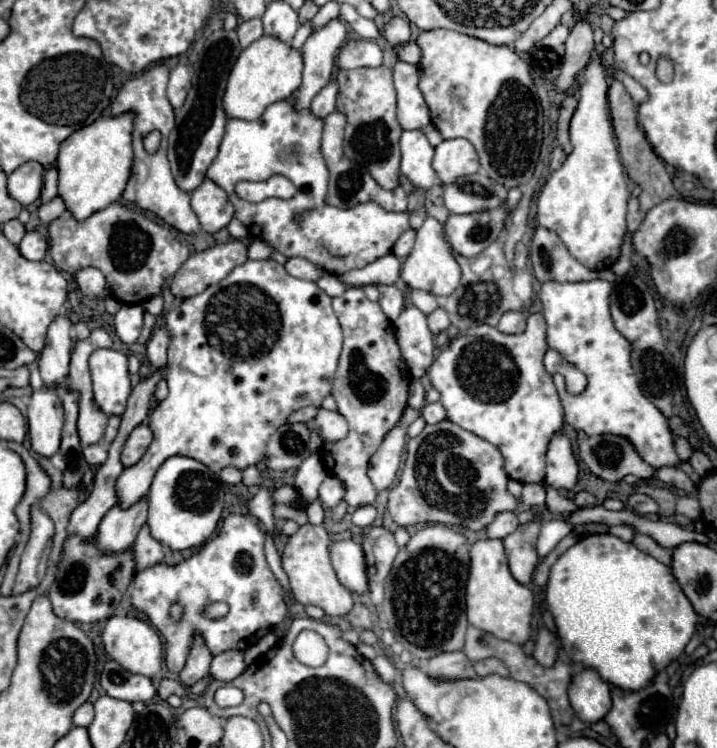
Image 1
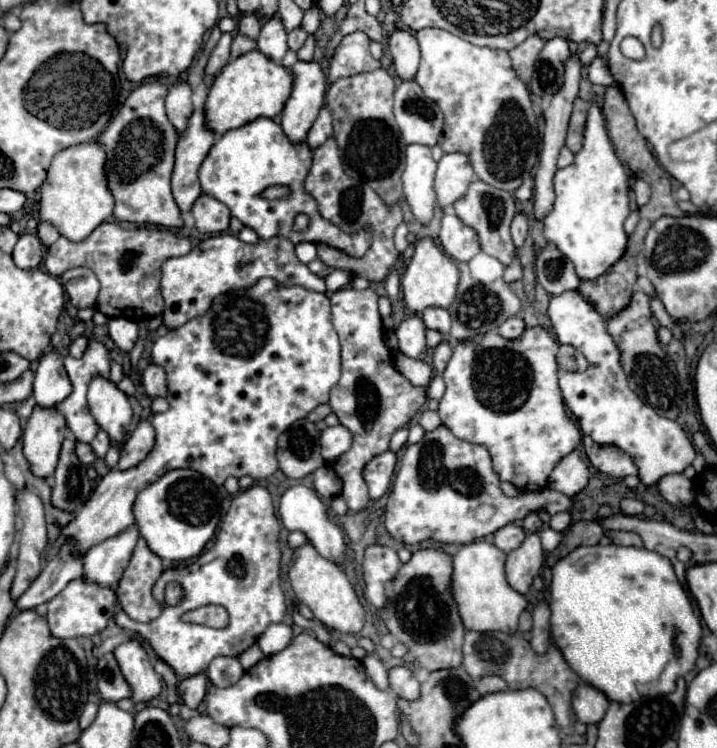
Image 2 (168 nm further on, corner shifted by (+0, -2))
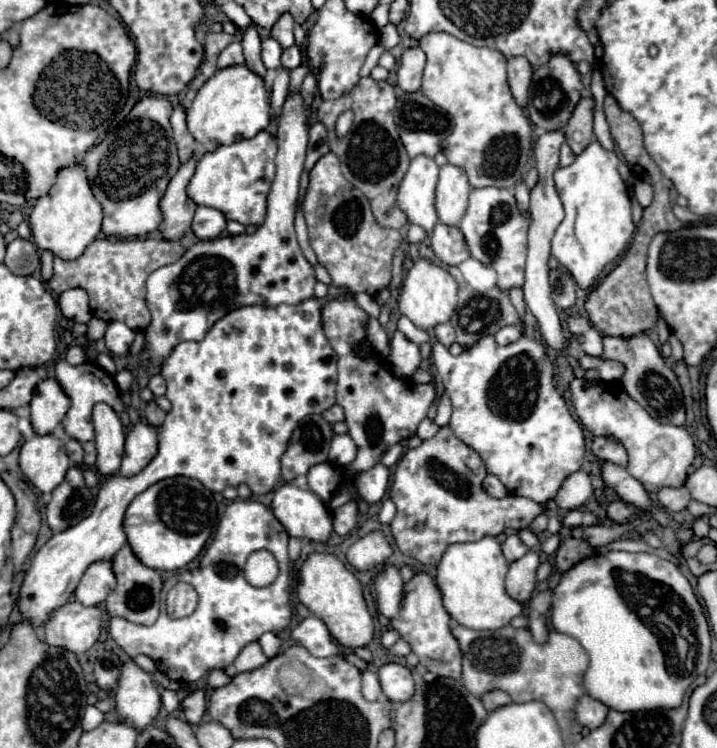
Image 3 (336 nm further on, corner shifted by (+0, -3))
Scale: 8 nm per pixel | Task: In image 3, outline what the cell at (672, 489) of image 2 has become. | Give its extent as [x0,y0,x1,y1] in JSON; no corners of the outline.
[657,486,691,512]

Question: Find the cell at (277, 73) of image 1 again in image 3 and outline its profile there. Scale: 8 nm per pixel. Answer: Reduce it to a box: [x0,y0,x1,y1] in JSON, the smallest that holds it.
[187,66,269,152]

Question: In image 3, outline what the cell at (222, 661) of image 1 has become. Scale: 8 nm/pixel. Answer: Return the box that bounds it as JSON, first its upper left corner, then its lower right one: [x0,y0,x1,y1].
[207,670,231,688]

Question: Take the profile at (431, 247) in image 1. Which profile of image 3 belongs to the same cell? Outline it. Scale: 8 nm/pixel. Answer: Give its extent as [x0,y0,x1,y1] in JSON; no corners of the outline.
[399,258,457,330]

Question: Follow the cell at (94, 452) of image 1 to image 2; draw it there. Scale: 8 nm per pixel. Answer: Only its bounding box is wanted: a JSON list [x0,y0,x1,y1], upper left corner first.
[77,443,97,465]

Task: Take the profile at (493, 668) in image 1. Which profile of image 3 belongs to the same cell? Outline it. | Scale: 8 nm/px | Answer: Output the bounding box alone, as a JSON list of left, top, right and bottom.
[481,690,511,712]

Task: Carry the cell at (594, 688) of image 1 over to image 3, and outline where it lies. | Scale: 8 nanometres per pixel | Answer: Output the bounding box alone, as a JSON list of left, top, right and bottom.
[577,696,609,730]

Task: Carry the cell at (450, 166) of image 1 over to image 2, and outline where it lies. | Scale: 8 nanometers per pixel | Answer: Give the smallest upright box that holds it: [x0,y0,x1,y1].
[435,153,475,207]

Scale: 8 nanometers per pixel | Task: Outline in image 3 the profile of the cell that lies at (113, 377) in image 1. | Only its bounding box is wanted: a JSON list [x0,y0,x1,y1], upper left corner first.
[93,404,125,478]

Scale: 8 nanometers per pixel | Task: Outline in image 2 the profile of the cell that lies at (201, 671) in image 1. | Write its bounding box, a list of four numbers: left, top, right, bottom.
[177,673,207,709]

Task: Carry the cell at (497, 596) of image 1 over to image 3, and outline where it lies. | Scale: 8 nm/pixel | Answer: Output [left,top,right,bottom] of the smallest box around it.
[437,536,523,630]

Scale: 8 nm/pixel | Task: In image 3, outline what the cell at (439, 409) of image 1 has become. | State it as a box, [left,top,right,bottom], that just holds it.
[417,418,439,440]

